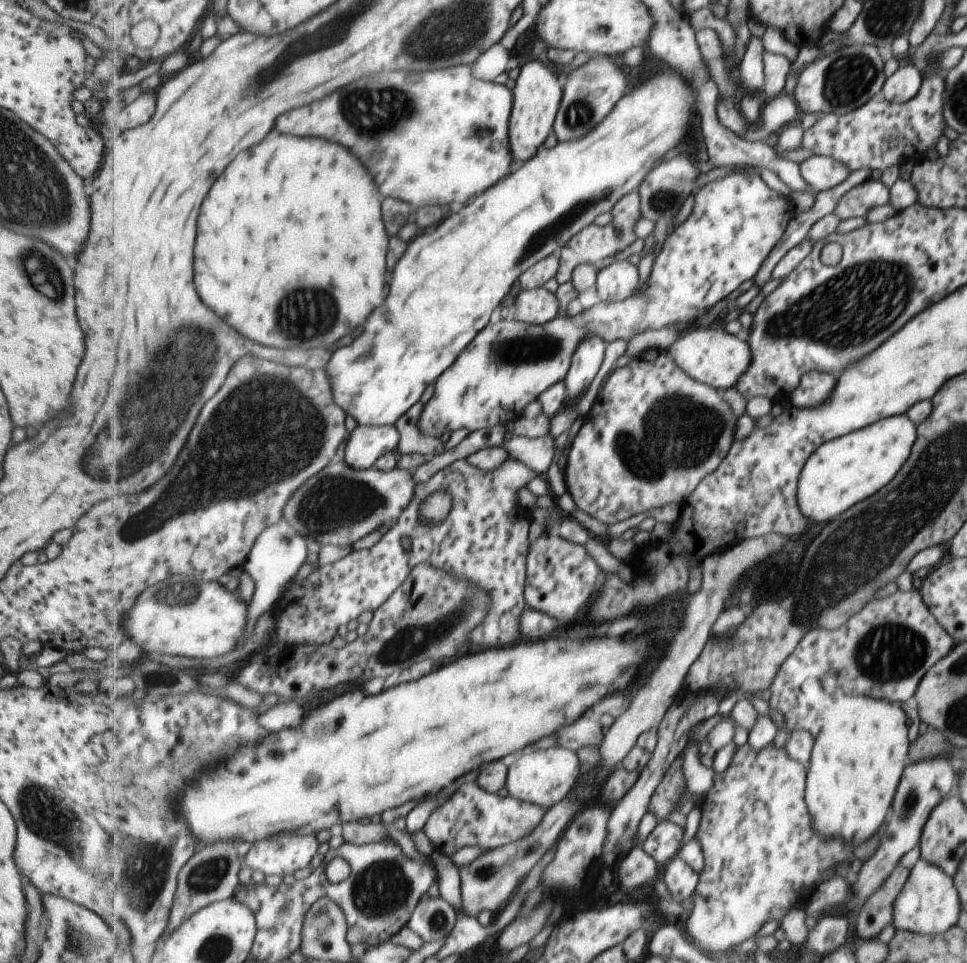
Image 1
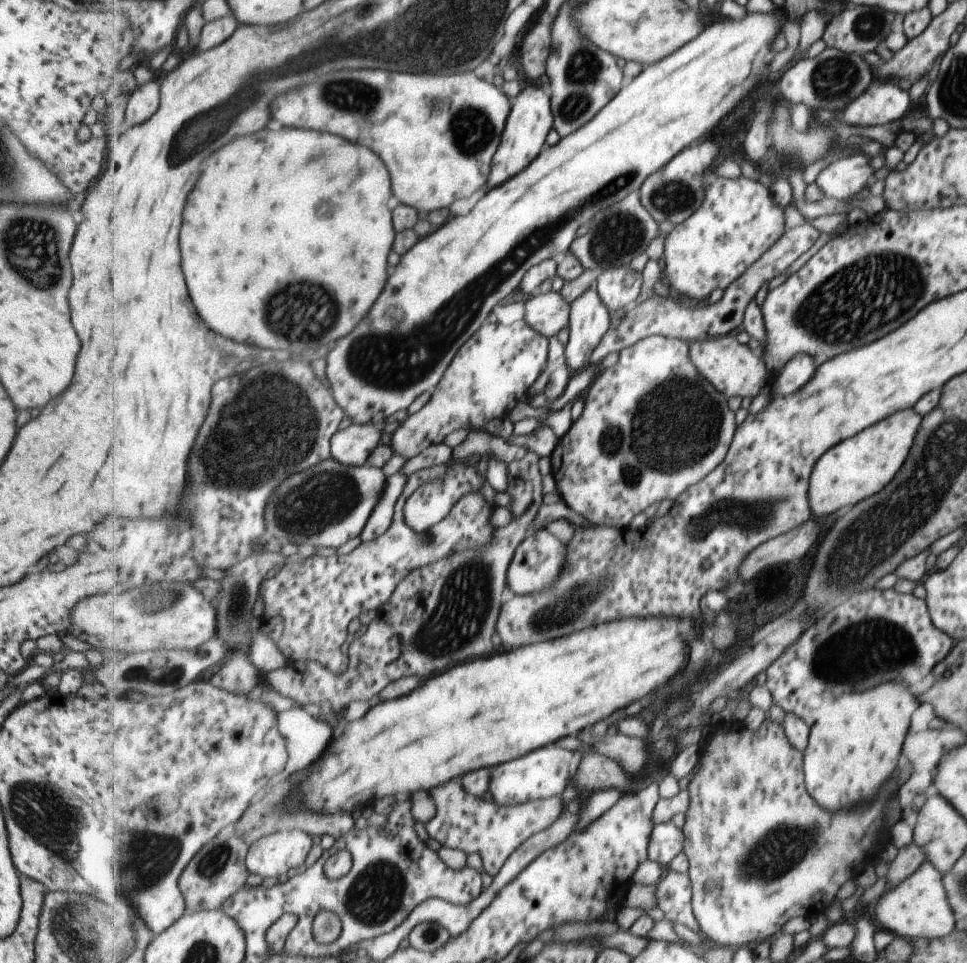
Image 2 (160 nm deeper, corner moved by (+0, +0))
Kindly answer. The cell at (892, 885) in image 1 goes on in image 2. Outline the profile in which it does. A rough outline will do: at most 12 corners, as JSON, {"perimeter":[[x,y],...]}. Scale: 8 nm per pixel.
{"perimeter":[[915,841],[889,862],[884,891],[907,878],[926,856]]}

